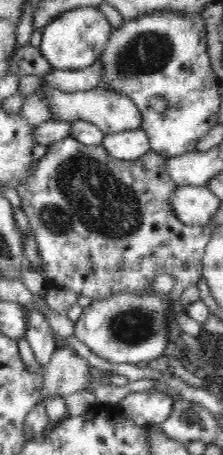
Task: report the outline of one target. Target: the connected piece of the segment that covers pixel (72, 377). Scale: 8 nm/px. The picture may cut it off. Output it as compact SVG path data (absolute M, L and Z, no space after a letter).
M56 346L49 363L44 366L41 371L44 377L43 396L68 396L80 390L91 390L98 398L98 401L104 402L106 406L118 406L122 398L126 398L130 392L150 392L155 389L158 380L155 379L139 379L128 381L121 387L112 387L106 381L96 378L89 371L89 364L82 356L80 356L70 346Z

